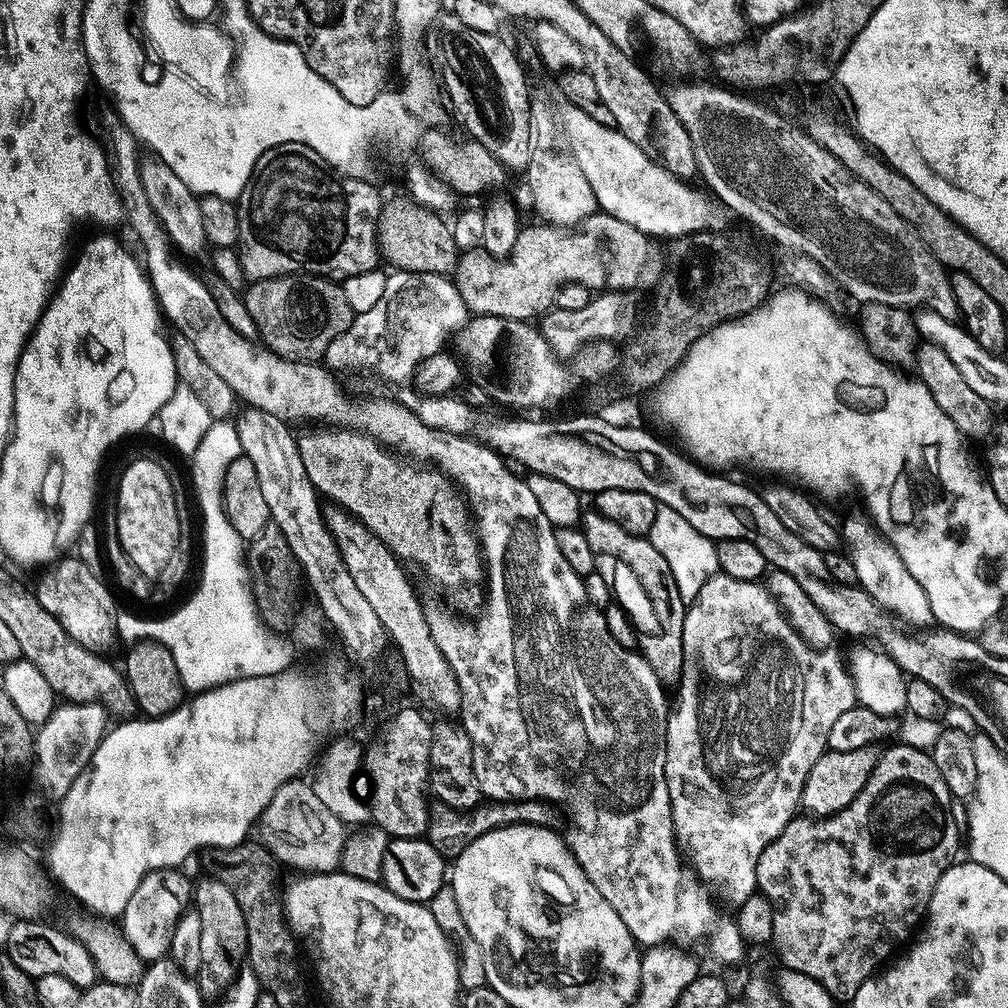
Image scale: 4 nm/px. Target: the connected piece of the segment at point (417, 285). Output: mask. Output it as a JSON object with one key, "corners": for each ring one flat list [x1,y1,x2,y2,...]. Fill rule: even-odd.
{"corners":[[396,270,389,275,386,290,382,290,382,298,378,298,378,302,370,310,353,315,352,325,342,334,338,334,338,338,334,338,330,346,326,346,322,360,329,369,337,373,348,372,351,368,373,368,384,380,407,381,415,372,416,366,427,356,441,351,440,339,443,338,444,332,451,333,460,328,469,316,468,307,458,294,455,283,447,275,438,272]]}

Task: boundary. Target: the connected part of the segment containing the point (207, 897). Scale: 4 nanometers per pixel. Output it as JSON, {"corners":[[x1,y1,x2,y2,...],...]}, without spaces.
{"corners":[[216,876,195,883,192,902,200,916,198,989,206,998,218,993,221,995,237,979,236,960,241,961,247,955,248,931,245,916,233,892]]}

